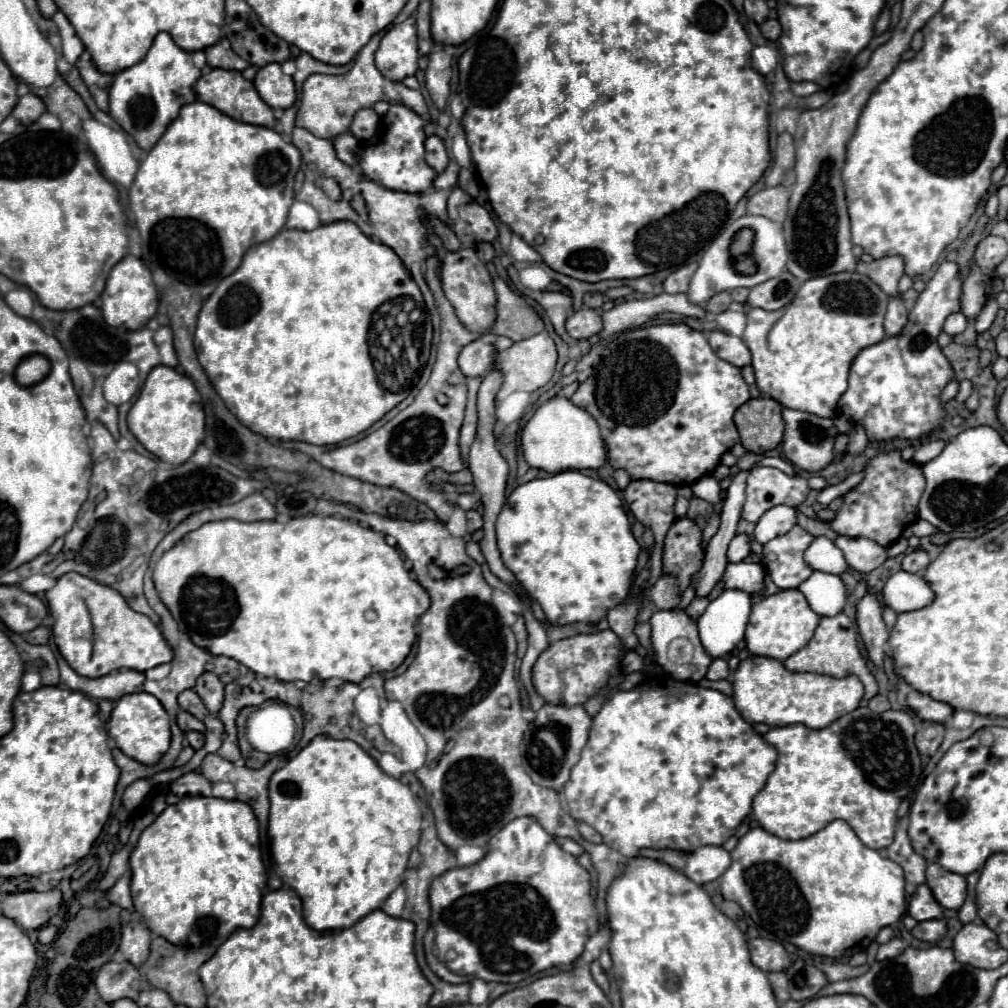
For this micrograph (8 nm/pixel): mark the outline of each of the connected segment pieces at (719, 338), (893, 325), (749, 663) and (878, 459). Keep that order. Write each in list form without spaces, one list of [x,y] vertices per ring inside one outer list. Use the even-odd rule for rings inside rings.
[[[712,331],[708,335],[708,341],[720,359],[724,359],[736,367],[750,365],[750,359],[752,359],[750,349],[744,345],[744,341],[740,337],[734,337],[734,335],[728,335],[722,331]]]
[[[894,295],[888,299],[888,311],[886,311],[886,319],[884,319],[884,329],[888,337],[898,335],[904,325],[908,321],[908,309],[902,301],[902,295]]]
[[[750,655],[740,661],[732,675],[734,705],[748,723],[766,723],[770,727],[784,727],[802,723],[812,729],[828,727],[838,717],[854,711],[864,695],[864,687],[858,677],[848,675],[842,679],[816,675],[816,673],[794,673],[784,667],[782,661]]]
[[[898,451],[880,453],[864,469],[862,483],[844,495],[844,505],[830,523],[838,535],[868,537],[888,547],[902,535],[908,523],[918,519],[918,501],[922,497],[924,485],[926,479],[918,465],[902,461]]]

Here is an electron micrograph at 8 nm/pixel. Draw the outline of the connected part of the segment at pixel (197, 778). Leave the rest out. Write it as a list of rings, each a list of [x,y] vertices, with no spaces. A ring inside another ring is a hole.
[[[186,773],[182,775],[180,779],[176,779],[172,785],[170,785],[170,791],[178,797],[184,797],[184,795],[204,795],[204,797],[210,797],[212,795],[212,783],[202,775],[202,773]]]

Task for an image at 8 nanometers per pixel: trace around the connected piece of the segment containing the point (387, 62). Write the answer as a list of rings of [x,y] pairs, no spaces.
[[[408,17],[386,31],[376,51],[376,67],[390,81],[402,81],[418,71],[418,39],[414,17]]]

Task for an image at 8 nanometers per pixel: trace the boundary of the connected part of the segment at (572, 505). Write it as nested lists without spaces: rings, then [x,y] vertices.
[[[560,471],[560,473],[554,473],[550,477],[544,477],[544,479],[534,479],[534,481],[528,481],[520,487],[516,487],[512,491],[512,495],[508,497],[508,501],[512,503],[506,503],[498,515],[498,521],[496,521],[496,535],[498,535],[498,549],[500,549],[500,555],[502,555],[502,561],[504,565],[514,573],[514,577],[520,581],[520,585],[526,589],[526,593],[540,603],[546,619],[552,623],[552,625],[568,625],[568,623],[576,623],[576,621],[582,621],[582,623],[600,623],[610,609],[618,607],[620,603],[624,603],[630,595],[630,587],[634,583],[634,569],[638,565],[638,553],[640,553],[640,545],[638,541],[634,539],[632,535],[632,527],[630,527],[630,521],[628,521],[628,515],[622,507],[622,501],[618,497],[618,493],[604,481],[600,479],[592,479],[580,471]]]

